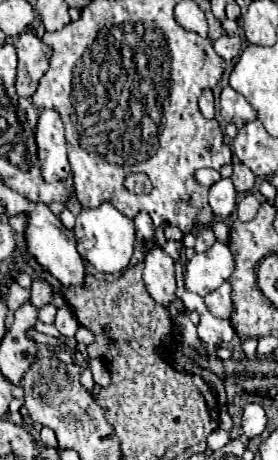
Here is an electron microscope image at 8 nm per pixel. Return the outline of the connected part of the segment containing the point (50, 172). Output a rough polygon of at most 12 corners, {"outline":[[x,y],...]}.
{"outline":[[42,110],[36,146],[42,178],[66,180],[70,164],[60,114]]}

